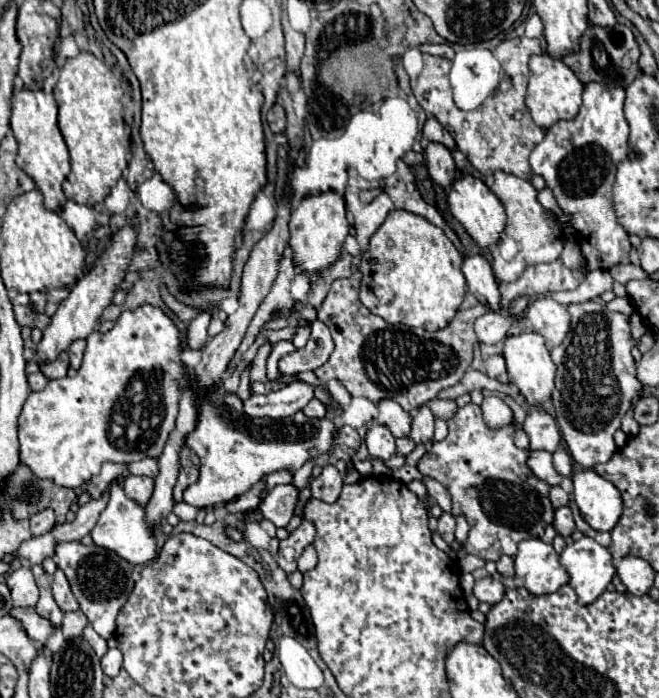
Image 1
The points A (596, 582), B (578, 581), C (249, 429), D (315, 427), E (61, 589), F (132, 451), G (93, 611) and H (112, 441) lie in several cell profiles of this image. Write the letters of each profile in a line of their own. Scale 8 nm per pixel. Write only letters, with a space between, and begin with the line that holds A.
A B
C D
E
F H
G

